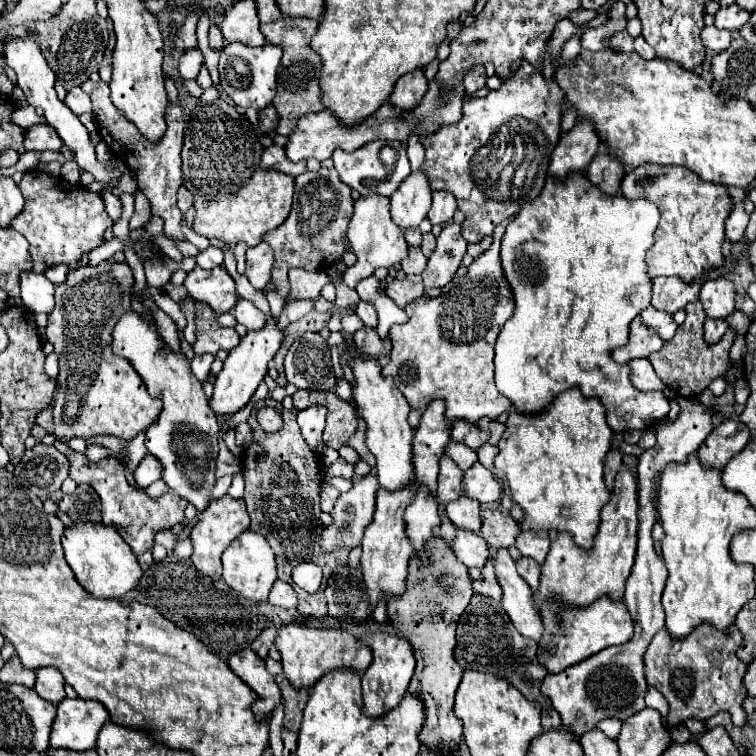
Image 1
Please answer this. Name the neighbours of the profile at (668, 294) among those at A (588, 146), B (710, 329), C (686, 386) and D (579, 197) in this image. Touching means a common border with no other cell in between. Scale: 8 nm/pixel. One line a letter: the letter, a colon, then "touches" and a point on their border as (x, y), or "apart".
A: apart
B: apart
C: touches (691, 302)
D: touches (650, 290)

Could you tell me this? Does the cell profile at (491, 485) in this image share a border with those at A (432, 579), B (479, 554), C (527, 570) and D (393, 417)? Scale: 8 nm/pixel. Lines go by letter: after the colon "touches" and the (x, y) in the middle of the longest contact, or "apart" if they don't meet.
A: apart
B: apart
C: apart
D: apart

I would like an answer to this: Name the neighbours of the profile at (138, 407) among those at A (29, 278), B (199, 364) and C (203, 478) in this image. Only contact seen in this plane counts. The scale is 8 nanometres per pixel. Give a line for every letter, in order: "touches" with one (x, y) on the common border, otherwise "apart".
A: touches (54, 300)
B: apart
C: touches (135, 369)

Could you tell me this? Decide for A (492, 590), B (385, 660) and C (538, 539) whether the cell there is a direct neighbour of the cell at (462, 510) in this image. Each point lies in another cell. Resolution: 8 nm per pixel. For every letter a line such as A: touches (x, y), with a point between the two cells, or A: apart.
A: apart
B: apart
C: apart

